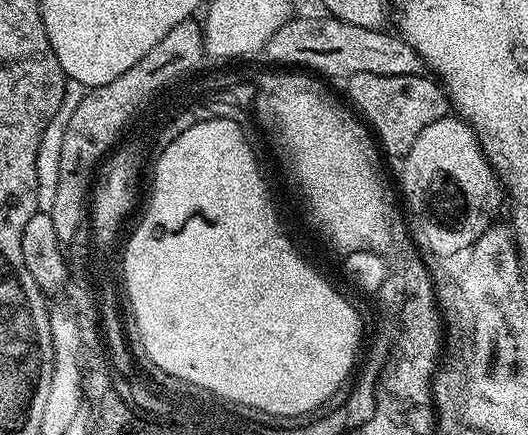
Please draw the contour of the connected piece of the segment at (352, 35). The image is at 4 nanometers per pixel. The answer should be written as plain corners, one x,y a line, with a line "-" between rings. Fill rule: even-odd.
296,17
284,23
267,43
264,53
273,64
303,69
319,76
334,77
340,81
354,73
378,73
379,75
422,75
426,68
424,58
395,34
384,35
383,30
362,28
336,19
322,17

